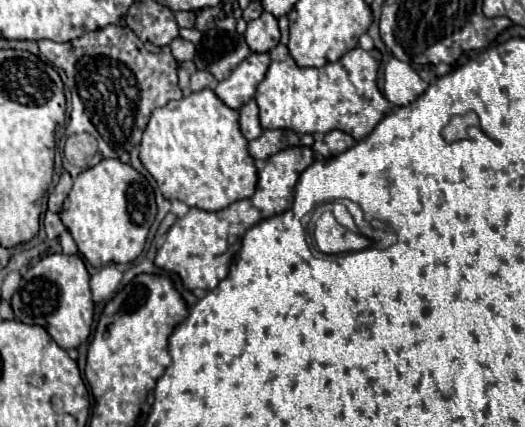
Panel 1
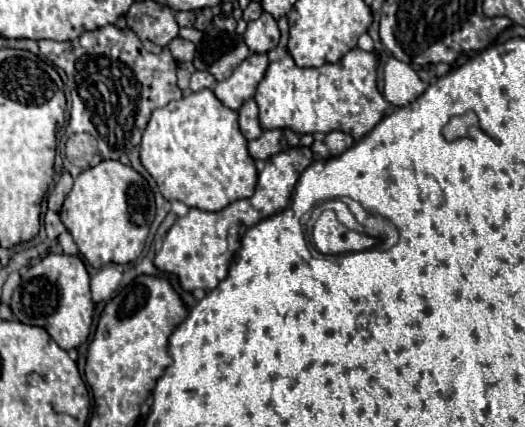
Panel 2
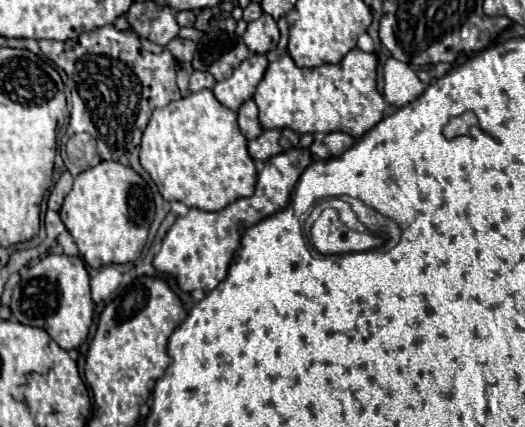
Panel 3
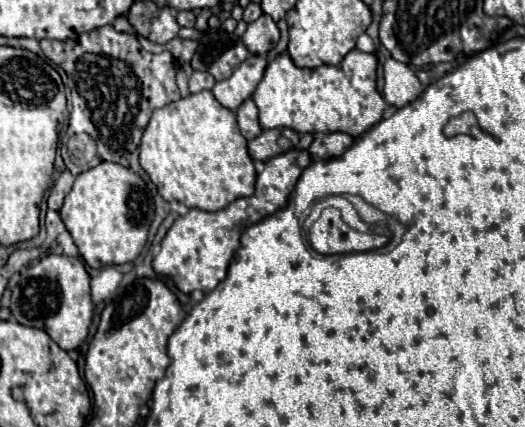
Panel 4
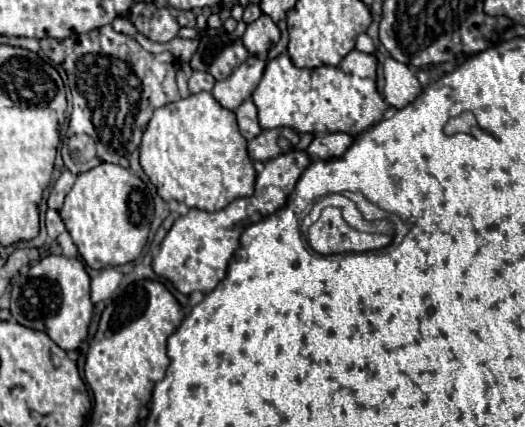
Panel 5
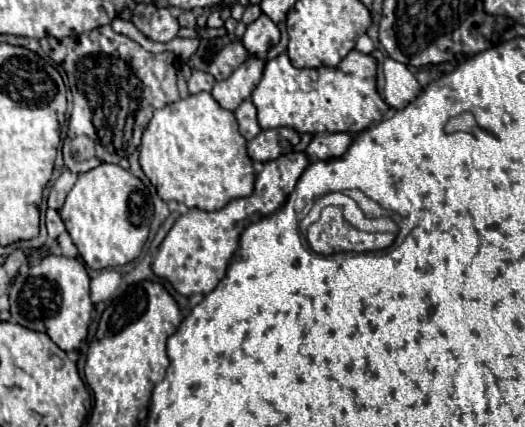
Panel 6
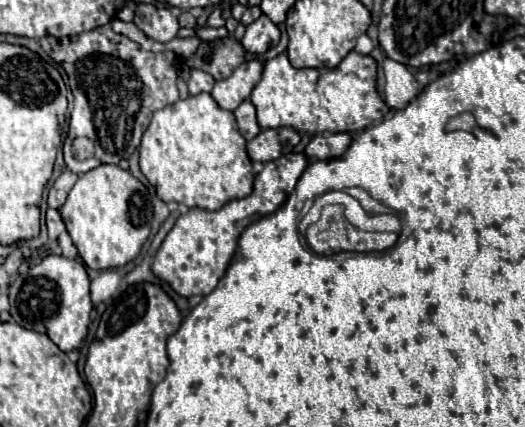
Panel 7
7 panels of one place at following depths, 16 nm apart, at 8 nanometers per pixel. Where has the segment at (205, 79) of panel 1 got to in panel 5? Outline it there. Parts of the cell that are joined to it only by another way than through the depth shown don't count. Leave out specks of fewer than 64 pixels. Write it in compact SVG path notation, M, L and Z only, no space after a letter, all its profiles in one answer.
M198 70L190 76L190 82L188 82L192 94L202 92L202 90L210 90L214 84L216 84L216 80L214 80L212 74L208 74L208 72L198 72Z

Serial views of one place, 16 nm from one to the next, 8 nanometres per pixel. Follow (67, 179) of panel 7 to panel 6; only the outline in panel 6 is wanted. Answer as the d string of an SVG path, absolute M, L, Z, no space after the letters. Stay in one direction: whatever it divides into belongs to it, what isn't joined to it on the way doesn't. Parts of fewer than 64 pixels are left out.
M64 170L60 174L60 178L54 182L54 186L50 188L48 206L54 208L54 210L60 210L62 204L64 204L64 200L66 200L66 196L68 196L68 192L72 190L74 182L76 182L76 174L72 174L70 170Z

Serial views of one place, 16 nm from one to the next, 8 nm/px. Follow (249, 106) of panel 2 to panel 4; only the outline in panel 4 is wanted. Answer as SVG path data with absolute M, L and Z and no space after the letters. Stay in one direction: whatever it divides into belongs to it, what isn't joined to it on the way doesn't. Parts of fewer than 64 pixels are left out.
M246 100L246 102L236 110L236 114L238 114L240 132L244 134L246 140L252 140L252 138L256 138L256 136L262 132L260 124L258 124L258 108L256 108L254 100Z

